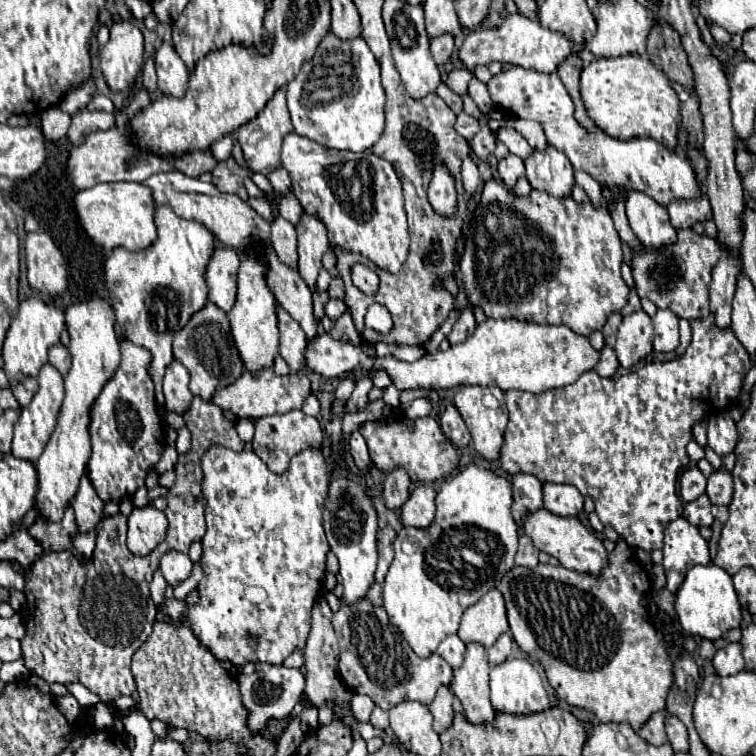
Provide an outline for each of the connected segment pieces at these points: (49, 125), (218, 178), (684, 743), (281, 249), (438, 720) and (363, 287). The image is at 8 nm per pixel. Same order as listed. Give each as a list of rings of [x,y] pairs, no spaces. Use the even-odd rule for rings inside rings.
[[[50,107],[42,113],[42,133],[48,141],[58,141],[66,137],[66,131],[70,127],[70,117],[60,107]]]
[[[232,157],[228,161],[222,161],[214,167],[212,171],[212,183],[222,191],[222,193],[234,193],[242,197],[244,201],[248,199],[248,193],[244,189],[244,179],[248,177],[248,169],[240,167]]]
[[[674,715],[666,717],[666,735],[668,735],[668,743],[672,745],[676,753],[688,751],[688,733],[686,733],[684,723],[678,717]]]
[[[276,217],[276,221],[272,223],[272,247],[284,265],[296,269],[296,265],[298,265],[298,237],[296,237],[296,227],[290,221]]]
[[[442,685],[434,697],[434,701],[430,703],[430,711],[434,715],[434,731],[442,733],[452,725],[452,693],[446,685]]]
[[[356,263],[352,267],[352,281],[356,287],[360,287],[360,291],[364,291],[366,295],[374,295],[376,289],[378,289],[378,275],[366,267],[366,265],[360,265]]]

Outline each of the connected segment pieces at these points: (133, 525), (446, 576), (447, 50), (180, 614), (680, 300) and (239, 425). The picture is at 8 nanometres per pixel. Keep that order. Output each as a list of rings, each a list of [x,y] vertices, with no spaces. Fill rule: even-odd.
[[[142,507],[134,509],[128,517],[128,549],[134,555],[148,555],[166,537],[168,521],[158,509]]]
[[[470,463],[464,473],[450,475],[442,483],[436,495],[436,517],[428,529],[402,527],[396,535],[396,555],[384,579],[384,609],[418,657],[430,657],[446,635],[458,631],[464,611],[512,571],[518,525],[512,519],[510,505],[512,485],[504,477]]]
[[[452,35],[434,37],[434,39],[430,41],[430,51],[432,51],[432,55],[434,55],[434,61],[436,61],[438,65],[444,65],[444,63],[450,59],[452,51],[454,51],[454,39],[452,39]]]
[[[210,447],[204,457],[202,457],[202,497],[206,501],[204,513],[206,513],[206,535],[202,537],[202,569],[204,577],[198,583],[198,601],[188,605],[186,599],[164,599],[158,609],[164,609],[168,617],[172,617],[172,625],[180,625],[182,619],[188,621],[194,637],[218,659],[218,661],[228,661],[232,665],[244,665],[244,663],[270,663],[270,665],[282,665],[284,659],[294,651],[294,649],[304,649],[304,641],[308,639],[308,629],[312,623],[312,605],[316,603],[316,597],[320,595],[324,573],[326,573],[326,555],[330,551],[328,541],[324,537],[324,527],[322,527],[322,509],[324,509],[324,497],[328,491],[328,463],[326,457],[320,449],[308,447],[300,451],[298,455],[292,457],[290,467],[276,475],[268,469],[268,465],[254,453],[254,451],[232,451],[228,447]]]
[[[692,229],[678,231],[678,243],[660,247],[656,251],[644,249],[640,255],[632,259],[632,275],[634,289],[640,297],[648,297],[660,309],[670,309],[678,317],[696,319],[706,317],[710,311],[708,305],[708,287],[710,287],[710,271],[720,257],[718,243],[706,235],[698,235]]]
[[[238,419],[236,421],[236,431],[242,437],[242,441],[250,443],[252,437],[254,437],[254,423],[250,419]]]

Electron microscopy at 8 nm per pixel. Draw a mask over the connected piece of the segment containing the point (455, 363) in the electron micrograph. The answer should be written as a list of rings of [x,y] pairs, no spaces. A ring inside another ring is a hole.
[[[486,319],[484,323],[478,323],[474,335],[466,341],[452,345],[448,351],[426,353],[414,363],[400,361],[392,355],[370,357],[360,345],[334,341],[326,333],[310,341],[306,347],[306,369],[310,371],[316,371],[324,377],[340,377],[342,373],[352,373],[356,369],[364,373],[386,371],[398,391],[438,391],[462,385],[492,385],[500,387],[502,391],[518,389],[528,393],[544,393],[574,383],[582,373],[594,369],[598,359],[600,353],[590,345],[588,337],[576,335],[566,325],[540,325],[518,319]]]

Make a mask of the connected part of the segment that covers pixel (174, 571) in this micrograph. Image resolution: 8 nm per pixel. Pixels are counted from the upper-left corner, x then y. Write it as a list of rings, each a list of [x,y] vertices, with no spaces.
[[[168,551],[162,561],[160,561],[160,571],[164,575],[164,579],[176,587],[180,581],[184,581],[190,571],[192,571],[192,561],[188,557],[188,553],[182,551]]]

